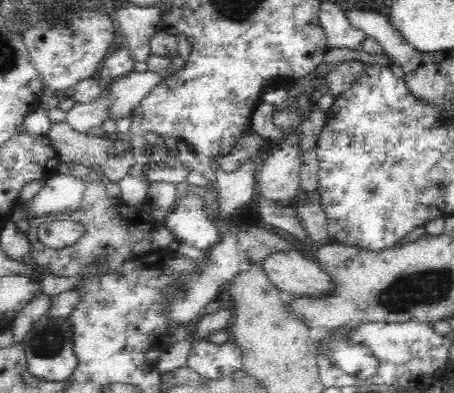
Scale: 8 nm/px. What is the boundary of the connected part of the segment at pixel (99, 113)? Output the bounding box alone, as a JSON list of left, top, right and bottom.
[64,89,107,134]

